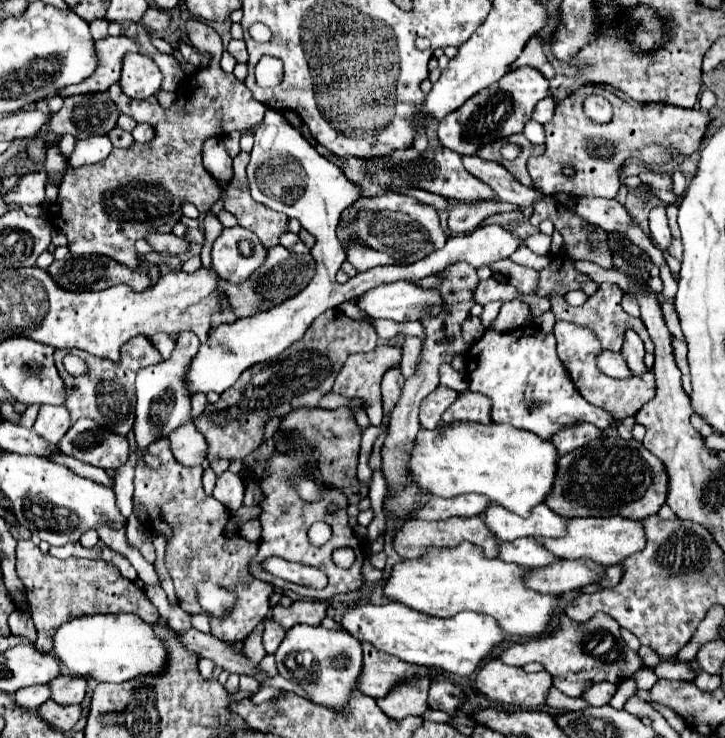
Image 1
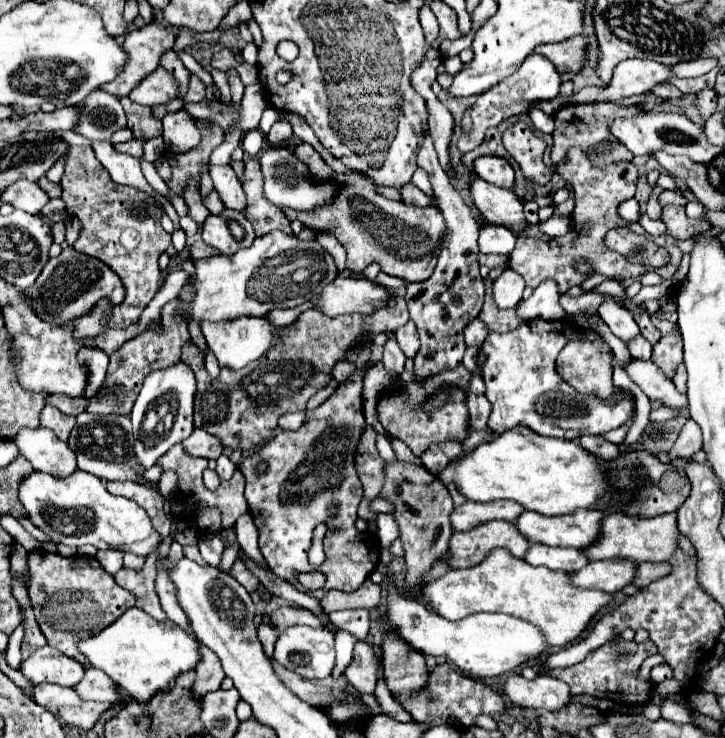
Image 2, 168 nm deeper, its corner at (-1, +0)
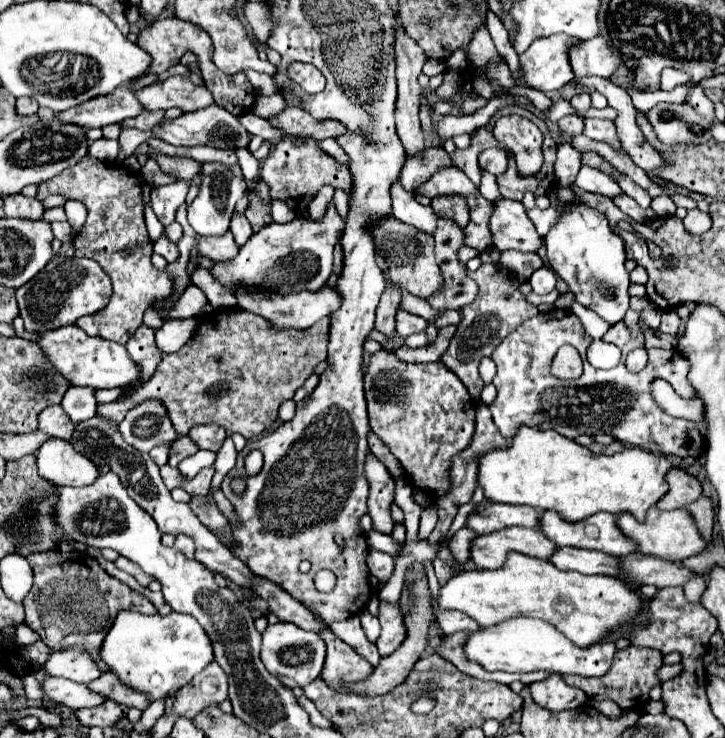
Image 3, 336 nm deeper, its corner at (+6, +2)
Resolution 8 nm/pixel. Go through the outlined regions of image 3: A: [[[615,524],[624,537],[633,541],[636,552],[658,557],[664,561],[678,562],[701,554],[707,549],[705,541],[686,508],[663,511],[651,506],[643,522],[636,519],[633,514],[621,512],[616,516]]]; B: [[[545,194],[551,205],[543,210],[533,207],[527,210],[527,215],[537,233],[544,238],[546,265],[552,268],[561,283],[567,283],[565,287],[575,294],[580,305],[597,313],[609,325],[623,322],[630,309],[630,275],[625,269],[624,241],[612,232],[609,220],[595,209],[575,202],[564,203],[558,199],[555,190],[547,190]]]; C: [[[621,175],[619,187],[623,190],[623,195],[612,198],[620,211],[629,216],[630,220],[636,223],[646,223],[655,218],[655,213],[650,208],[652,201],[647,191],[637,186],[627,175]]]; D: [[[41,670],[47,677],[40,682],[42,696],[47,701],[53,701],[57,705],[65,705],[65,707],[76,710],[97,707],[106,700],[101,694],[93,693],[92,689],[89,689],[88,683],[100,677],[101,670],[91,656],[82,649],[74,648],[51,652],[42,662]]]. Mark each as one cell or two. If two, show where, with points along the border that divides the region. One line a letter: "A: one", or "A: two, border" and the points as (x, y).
A: one
B: two, border (551, 203), (556, 202), (562, 209), (562, 213), (544, 238)
C: two, border (624, 194), (631, 196), (641, 206), (649, 208)
D: two, border (47, 677), (61, 676), (87, 684)

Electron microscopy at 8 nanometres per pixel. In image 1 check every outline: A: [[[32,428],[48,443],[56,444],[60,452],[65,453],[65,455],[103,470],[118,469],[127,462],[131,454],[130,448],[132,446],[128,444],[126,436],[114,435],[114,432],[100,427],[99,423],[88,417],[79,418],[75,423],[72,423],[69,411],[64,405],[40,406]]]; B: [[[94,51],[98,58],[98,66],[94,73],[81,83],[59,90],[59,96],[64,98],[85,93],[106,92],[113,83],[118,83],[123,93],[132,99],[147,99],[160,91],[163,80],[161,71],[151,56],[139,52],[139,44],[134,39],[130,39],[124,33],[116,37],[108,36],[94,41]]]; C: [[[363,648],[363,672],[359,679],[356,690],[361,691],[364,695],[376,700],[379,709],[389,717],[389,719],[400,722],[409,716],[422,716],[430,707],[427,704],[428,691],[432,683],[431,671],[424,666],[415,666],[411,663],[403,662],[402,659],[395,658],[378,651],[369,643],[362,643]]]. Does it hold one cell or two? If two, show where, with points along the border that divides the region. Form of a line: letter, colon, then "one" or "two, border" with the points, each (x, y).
A: two, border (72, 423), (58, 441), (58, 444)
B: two, border (138, 52), (128, 51), (122, 57), (118, 82)
C: two, border (431, 680), (422, 677), (414, 679), (410, 683), (402, 683), (384, 697), (376, 700)

